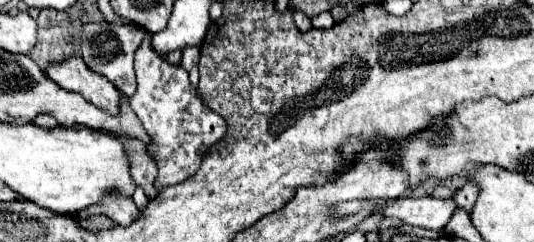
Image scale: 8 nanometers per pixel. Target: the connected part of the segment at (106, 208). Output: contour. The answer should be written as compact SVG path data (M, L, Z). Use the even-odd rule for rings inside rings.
M110 193L104 197L104 201L100 205L94 205L78 215L74 215L74 219L78 217L88 217L88 215L106 215L110 217L112 221L116 221L118 225L130 225L132 221L136 221L136 215L138 215L138 207L134 205L134 201L126 199L126 197L120 197L116 193Z

